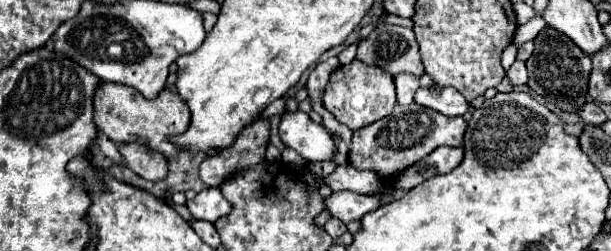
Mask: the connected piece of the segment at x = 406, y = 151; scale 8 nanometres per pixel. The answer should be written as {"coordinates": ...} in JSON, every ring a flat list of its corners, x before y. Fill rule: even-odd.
{"coordinates":[[396,105,392,115,354,131,350,165,356,169,376,169,384,173,384,177,392,177,394,171,406,169,408,165,420,161,428,153,432,153,440,145,460,147,466,131,466,121,462,117,448,119,434,109,422,105]]}

